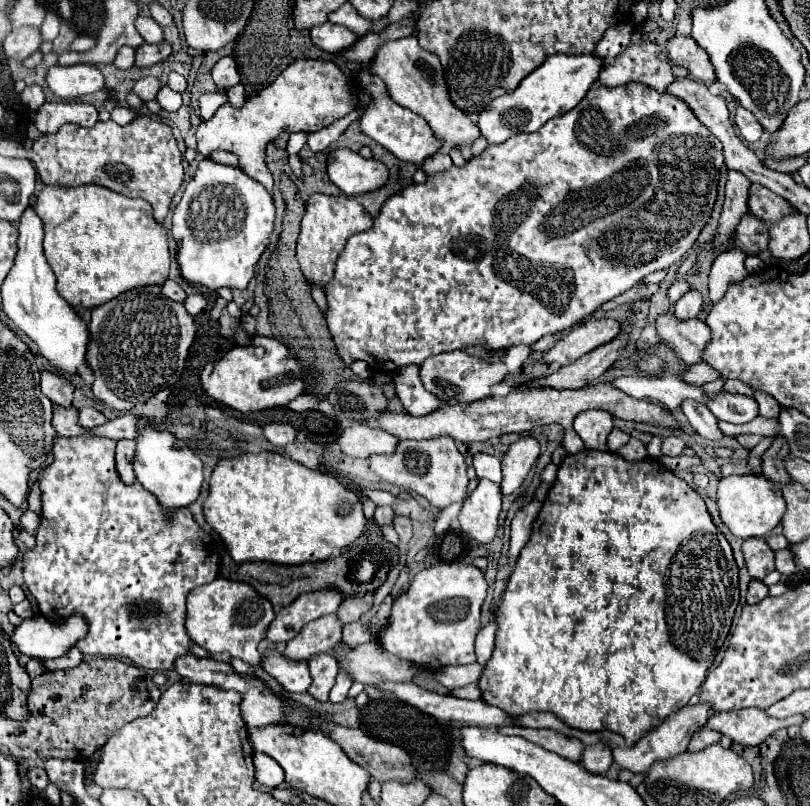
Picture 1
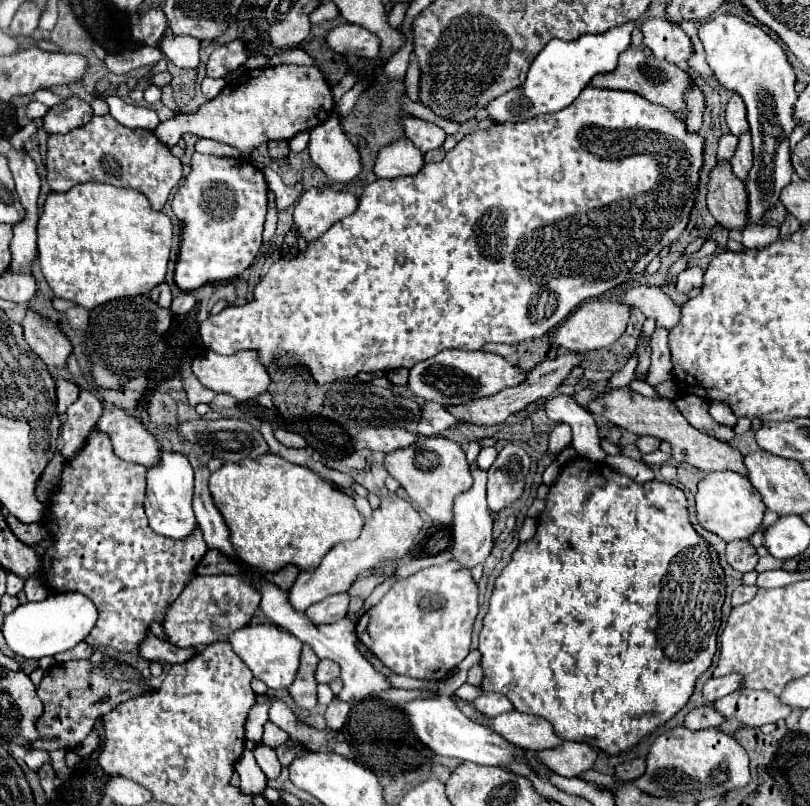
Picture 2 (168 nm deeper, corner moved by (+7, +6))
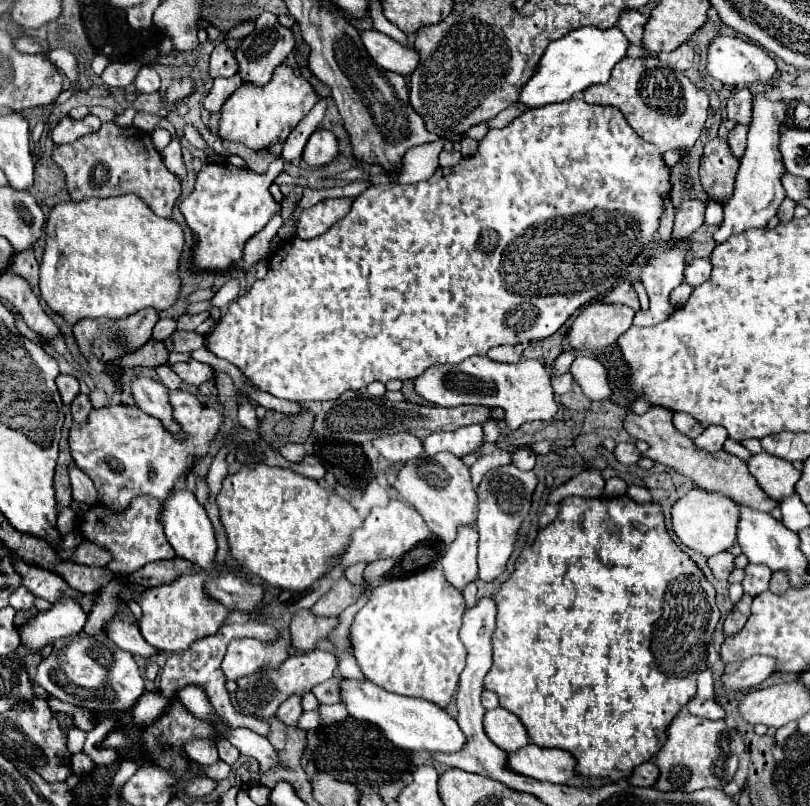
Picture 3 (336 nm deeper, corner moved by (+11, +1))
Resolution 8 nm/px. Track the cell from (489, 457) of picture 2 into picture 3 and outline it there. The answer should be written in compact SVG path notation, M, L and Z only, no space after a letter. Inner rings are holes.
M520 449L513 453L512 463L523 471L530 471L535 467L535 459L537 455L534 452Z

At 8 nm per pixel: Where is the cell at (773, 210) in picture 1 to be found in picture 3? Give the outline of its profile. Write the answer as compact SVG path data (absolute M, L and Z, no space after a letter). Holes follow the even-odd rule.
M735 125L735 129L729 133L727 143L729 143L731 153L737 159L741 159L743 153L745 153L745 145L747 145L747 127L745 125Z

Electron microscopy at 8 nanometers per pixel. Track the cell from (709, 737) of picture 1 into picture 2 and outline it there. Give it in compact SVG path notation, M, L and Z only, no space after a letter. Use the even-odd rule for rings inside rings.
M703 704L693 708L687 718L685 718L685 726L689 726L691 730L701 730L701 728L711 728L711 726L721 726L723 722L723 714L719 710L715 710L713 704Z

